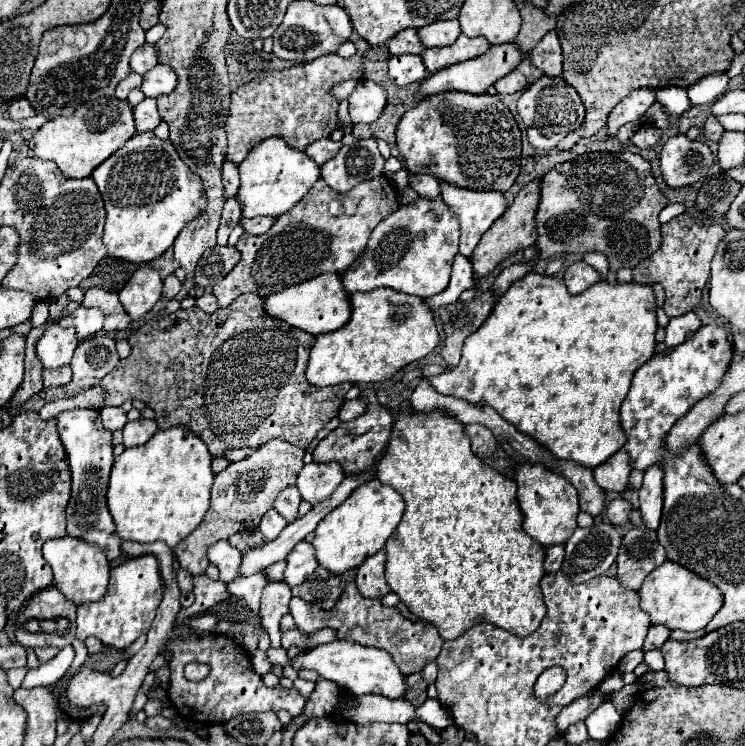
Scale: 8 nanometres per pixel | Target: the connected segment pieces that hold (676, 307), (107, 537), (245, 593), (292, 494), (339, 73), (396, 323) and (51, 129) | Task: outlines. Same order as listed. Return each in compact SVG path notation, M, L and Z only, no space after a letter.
M681 214L665 222L661 226L661 234L661 248L633 270L633 282L661 284L665 290L665 314L675 318L691 312L699 304L703 288L709 280L709 266L715 248L719 240L725 236L725 230L719 224L701 224L689 214Z
M67 410L57 414L57 428L67 452L71 470L71 498L67 504L67 534L83 538L105 550L107 556L121 556L121 540L115 536L115 522L107 508L107 482L113 468L113 436L101 424L97 410Z
M255 574L255 576L249 576L249 578L233 580L231 584L227 584L227 589L233 596L245 598L247 604L251 606L251 610L257 614L263 586L265 586L265 576L263 574Z
M295 486L285 488L285 492L279 492L277 500L275 500L275 510L287 520L287 522L295 522L297 518L297 510L299 510L299 490Z
M327 54L313 62L295 64L285 70L267 72L261 78L253 78L239 86L231 94L229 116L225 122L227 150L225 160L239 166L247 152L269 136L281 136L295 150L305 150L309 144L321 138L329 138L339 125L339 102L333 98L331 88L351 78L363 76L363 54L341 58L339 54Z
M379 288L375 292L351 294L353 314L343 328L317 336L309 364L307 380L313 386L337 386L343 382L369 384L385 382L401 368L421 360L439 344L439 332L433 312L417 296L391 292L391 288Z
M99 98L91 104L83 104L71 116L59 116L45 122L35 136L29 140L29 154L41 160L57 162L63 176L85 178L105 162L113 152L125 146L125 142L135 134L133 106L127 100Z

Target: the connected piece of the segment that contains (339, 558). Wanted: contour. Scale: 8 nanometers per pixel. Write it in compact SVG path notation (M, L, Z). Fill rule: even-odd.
M377 478L359 486L339 508L329 512L315 528L315 556L317 562L335 574L345 574L351 568L357 568L379 552L387 538L393 534L397 524L401 522L405 510L405 502L397 490L393 490L389 484L381 484Z

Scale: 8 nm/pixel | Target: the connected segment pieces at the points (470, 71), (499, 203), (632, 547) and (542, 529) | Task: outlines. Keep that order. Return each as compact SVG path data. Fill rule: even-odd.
M515 42L491 46L487 54L477 56L475 60L465 60L463 64L443 68L437 74L429 76L427 80L421 82L419 92L421 92L421 96L431 96L431 94L437 94L437 92L447 92L447 90L463 90L463 92L471 92L471 94L483 94L487 90L487 86L495 84L499 78L503 78L505 74L515 70L519 66L519 62L523 60L523 56L525 54L515 46Z
M439 180L441 196L461 222L459 252L471 258L481 236L505 212L507 200L499 192L477 192Z
M633 528L623 536L617 556L617 578L625 588L639 590L649 572L667 560L665 548L659 544L653 530Z
M541 462L519 464L513 480L517 482L517 500L525 516L523 520L525 532L529 532L545 548L549 548L551 544L567 542L571 532L577 528L579 500L577 500L575 486L561 474L543 468Z

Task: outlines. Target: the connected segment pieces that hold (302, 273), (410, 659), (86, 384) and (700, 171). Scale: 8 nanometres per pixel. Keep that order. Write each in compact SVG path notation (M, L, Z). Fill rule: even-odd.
M385 176L361 182L347 192L335 192L325 184L323 178L317 180L313 188L307 192L307 196L303 196L303 200L295 208L291 208L291 212L287 212L285 216L279 216L277 224L267 234L253 236L245 232L239 238L237 242L237 248L241 252L239 264L233 268L231 276L227 276L223 282L213 286L213 294L217 298L219 308L227 308L237 296L245 292L253 292L257 296L271 296L283 288L301 284L303 280L315 278L325 272L345 272L353 264L353 260L363 252L373 228L381 220L385 220L391 212L395 212L395 208L399 208L397 192Z
M349 582L345 586L341 600L329 612L311 606L303 598L291 598L289 610L295 618L295 626L301 634L307 636L321 628L331 628L337 632L339 640L353 640L363 646L373 646L373 648L381 648L381 650L389 652L403 674L421 672L427 662L431 662L439 656L441 646L443 646L443 638L439 636L439 632L433 624L423 622L423 620L413 624L413 622L405 620L395 608L385 608L383 604L379 604L379 600L365 600L353 582Z
M93 336L79 342L73 360L73 384L79 388L91 388L97 384L111 368L119 364L119 356L115 350L115 340L109 336ZM105 368L105 374L101 374Z
M685 134L669 138L663 144L659 156L661 176L669 188L683 188L695 184L707 174L713 162L715 156L711 148L703 142L689 140Z

